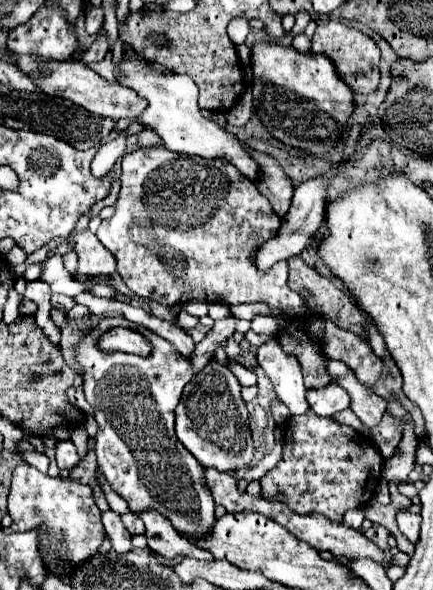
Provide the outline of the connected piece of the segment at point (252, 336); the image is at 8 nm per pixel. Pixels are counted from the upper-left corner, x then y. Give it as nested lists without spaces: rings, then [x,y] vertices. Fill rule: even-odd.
[[[249,329],[249,331],[245,333],[245,341],[249,341],[249,345],[251,345],[253,349],[259,349],[259,347],[261,347],[261,345],[265,345],[269,339],[271,339],[269,335],[263,335],[263,333],[255,333],[253,329]]]

